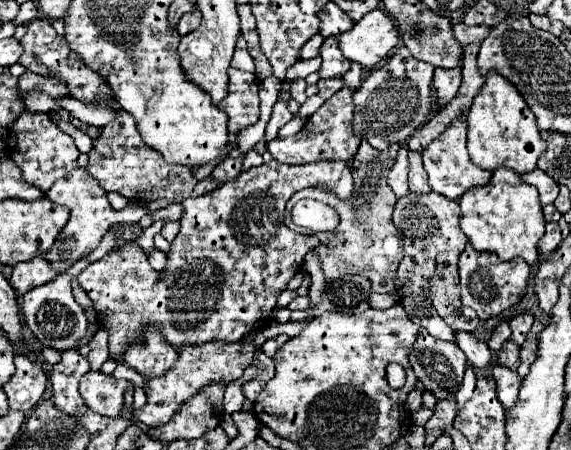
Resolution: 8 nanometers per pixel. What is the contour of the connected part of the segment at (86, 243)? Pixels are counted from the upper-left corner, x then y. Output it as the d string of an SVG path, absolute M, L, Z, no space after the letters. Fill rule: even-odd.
M74 169L64 179L58 179L54 183L54 187L46 193L46 197L52 203L64 205L72 211L66 227L60 231L60 235L56 237L52 247L46 251L46 259L48 259L50 267L56 271L56 275L68 271L68 267L72 267L76 263L76 259L72 259L72 253L90 253L90 251L94 251L98 247L102 235L114 223L134 223L150 211L148 205L142 205L142 203L134 203L134 207L126 207L124 211L114 211L108 203L108 193L96 183L96 179L86 169Z

